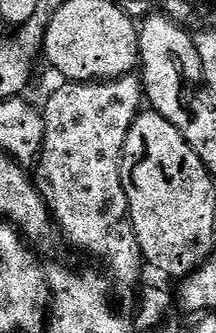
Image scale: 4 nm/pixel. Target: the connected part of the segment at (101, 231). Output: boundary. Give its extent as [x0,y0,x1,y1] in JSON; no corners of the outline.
[38,76,146,286]

